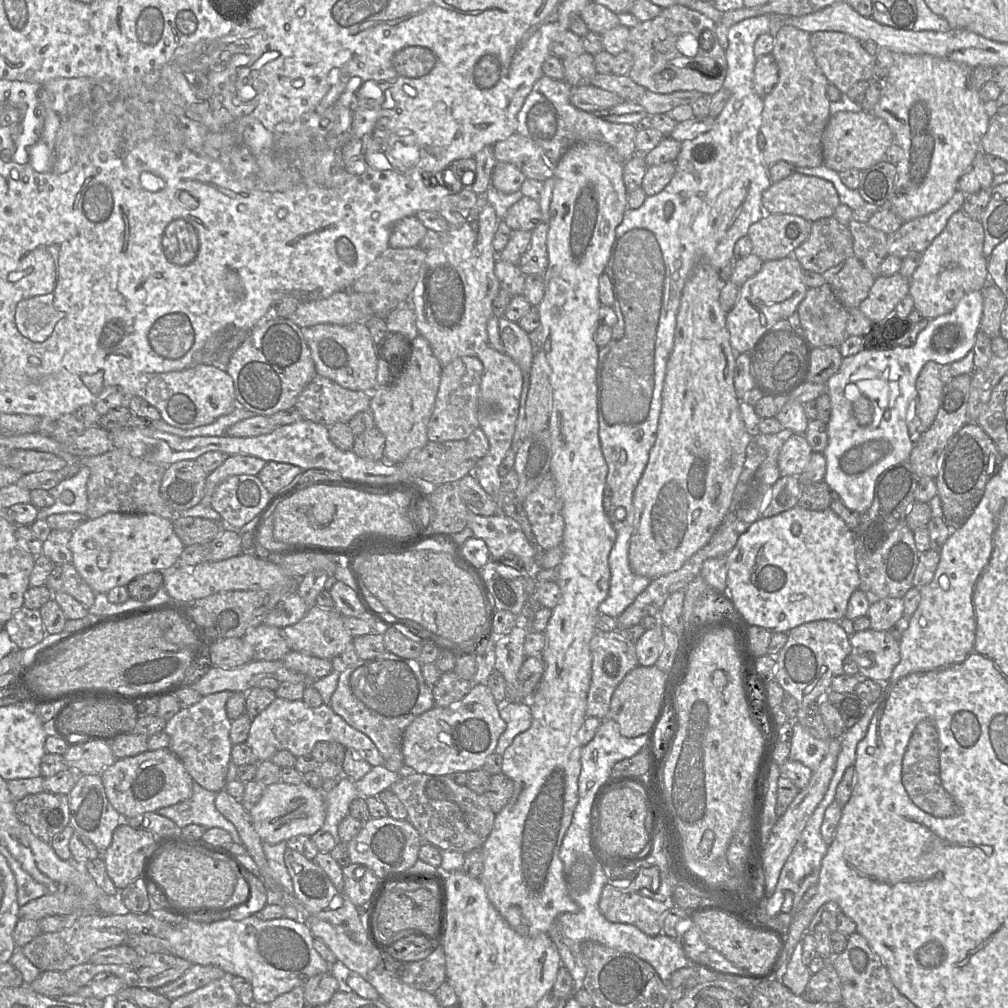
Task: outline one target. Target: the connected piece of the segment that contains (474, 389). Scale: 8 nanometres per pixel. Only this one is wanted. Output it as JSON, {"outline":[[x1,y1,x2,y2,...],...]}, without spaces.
{"outline":[[476,356,459,357,442,367,440,385,427,428,429,441,466,440,478,428,477,408,482,374,483,365]]}

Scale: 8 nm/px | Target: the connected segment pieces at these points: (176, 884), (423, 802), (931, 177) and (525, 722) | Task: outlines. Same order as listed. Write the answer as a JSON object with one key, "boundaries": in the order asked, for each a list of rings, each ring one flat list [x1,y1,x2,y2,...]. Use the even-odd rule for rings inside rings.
{"boundaries":[[[179,846,166,847,153,862,151,874,172,905,178,909,230,910,245,903,250,896,248,882,231,860,223,855,198,849]],[[411,774,399,778,390,790,407,811,407,820,419,832,423,842,440,850,466,854,481,848,491,833,496,814,484,794,477,794,466,785,458,785,449,776]],[[880,47,875,58,887,68,888,75,873,114,886,121,894,134,894,141,902,148,889,207,907,222,938,210,951,199,958,189,960,177,969,171,981,150,981,140,988,130,990,117,985,111,980,90,972,83,972,67,932,55,902,54]],[[508,702,499,704,499,715,506,723,506,729,499,737,495,752,503,755,514,738,528,730,532,723,529,702]]]}

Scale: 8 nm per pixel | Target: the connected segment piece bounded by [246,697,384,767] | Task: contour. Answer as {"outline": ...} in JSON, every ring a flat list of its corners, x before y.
{"outline":[[276,697,252,720,246,740,259,761,271,760,274,754,281,750,288,750,296,758,311,754,318,742,338,742,367,761,372,767,384,766,384,758,371,739,351,727,326,704,312,708,302,700,289,701]]}

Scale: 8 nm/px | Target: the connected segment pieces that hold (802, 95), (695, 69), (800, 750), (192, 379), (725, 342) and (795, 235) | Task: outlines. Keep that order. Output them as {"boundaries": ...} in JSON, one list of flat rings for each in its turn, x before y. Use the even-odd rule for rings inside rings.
{"boundaries":[[[784,24,775,36,772,54,778,65,779,80,772,91,763,97,764,107,760,127,766,139,763,160,768,167,782,160,795,167,812,168,820,166,823,164,822,135,831,117,830,100,827,96,829,81,814,57,810,43,810,33,795,26]],[[684,5,662,8,660,14,652,20,640,21,630,28,626,51,634,57,634,64,628,75,637,84,655,93,668,94,675,91,696,90,713,95,723,87,727,73,727,59,716,33,713,20]],[[797,721,793,725,793,736,790,743,789,759,801,762,813,772,817,770,829,750,829,740,813,737,808,728,803,727]],[[200,364,180,371,159,373,147,383,143,398,158,409,169,425,192,429,214,422,237,407,232,377,216,364]],[[698,264,687,279,681,295,676,317,674,346,667,362,662,389,662,406,658,420,657,438,650,449,649,460,634,490,632,499,634,528,628,552,629,564,636,575,644,576,650,580,680,569,692,555,709,542,729,509,735,486,746,459,746,447,752,438,745,428,739,408,740,400,737,398,734,388,736,353,730,345,729,331,726,327,727,312,723,310,719,301,722,284,719,270,715,270,709,264]],[[765,214,749,227,752,253,763,261,791,256,810,234,812,222,793,214]]]}

